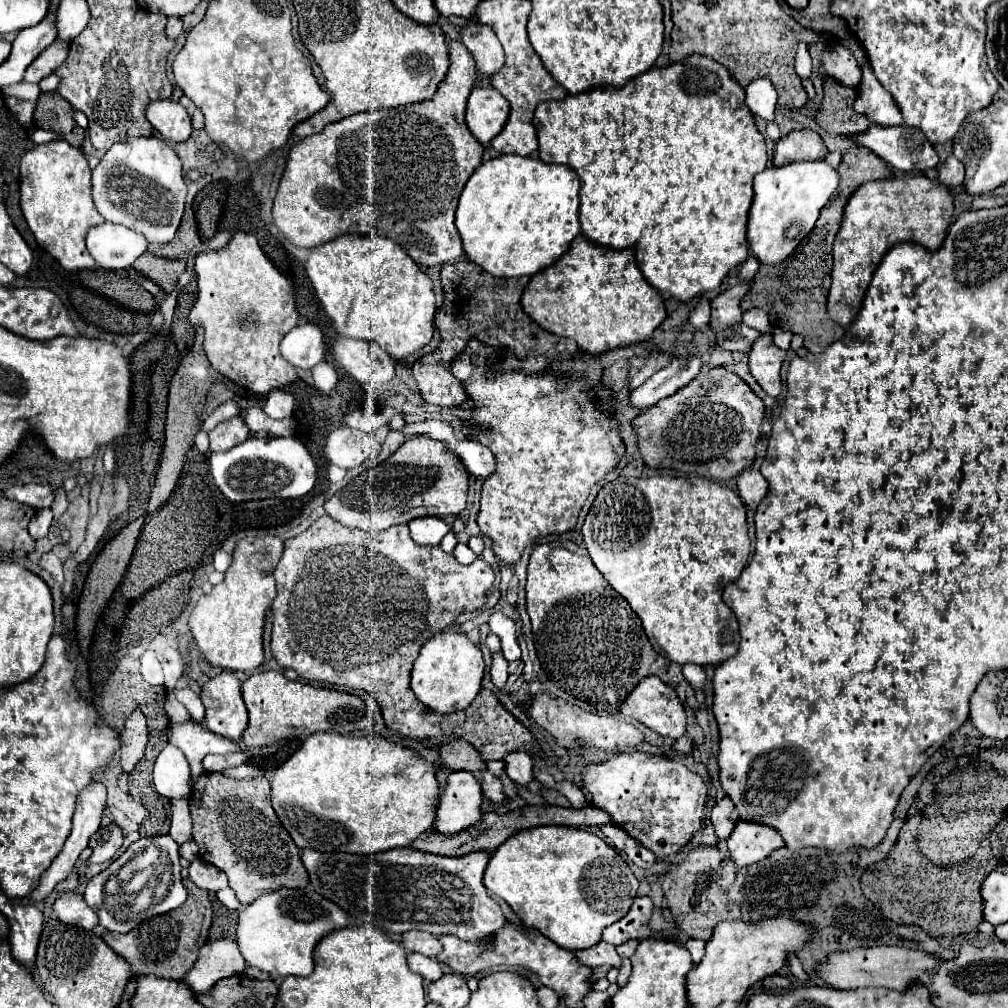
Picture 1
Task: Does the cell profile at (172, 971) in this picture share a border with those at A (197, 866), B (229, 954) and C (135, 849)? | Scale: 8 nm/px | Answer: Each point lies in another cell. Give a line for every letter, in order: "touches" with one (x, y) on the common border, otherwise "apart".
A: touches (198, 885)
B: touches (197, 957)
C: touches (154, 915)

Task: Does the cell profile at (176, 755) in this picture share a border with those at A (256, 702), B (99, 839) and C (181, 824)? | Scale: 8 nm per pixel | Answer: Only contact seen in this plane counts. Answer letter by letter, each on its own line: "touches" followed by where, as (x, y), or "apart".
A: apart
B: apart
C: touches (179, 798)

